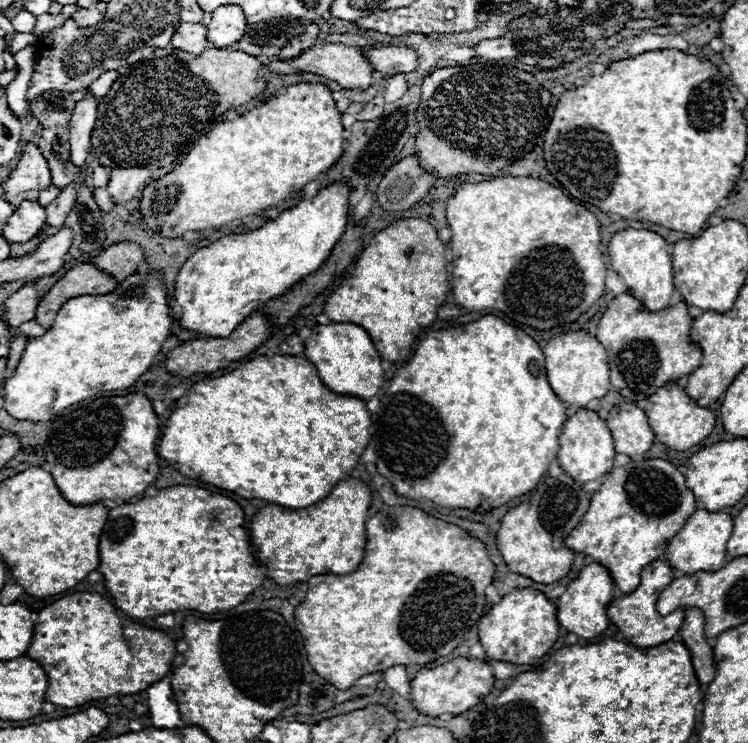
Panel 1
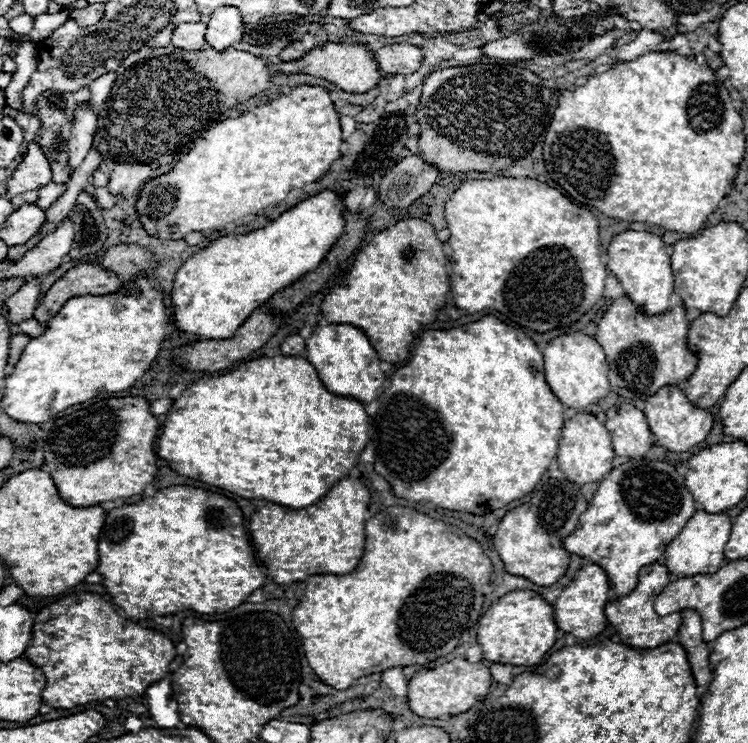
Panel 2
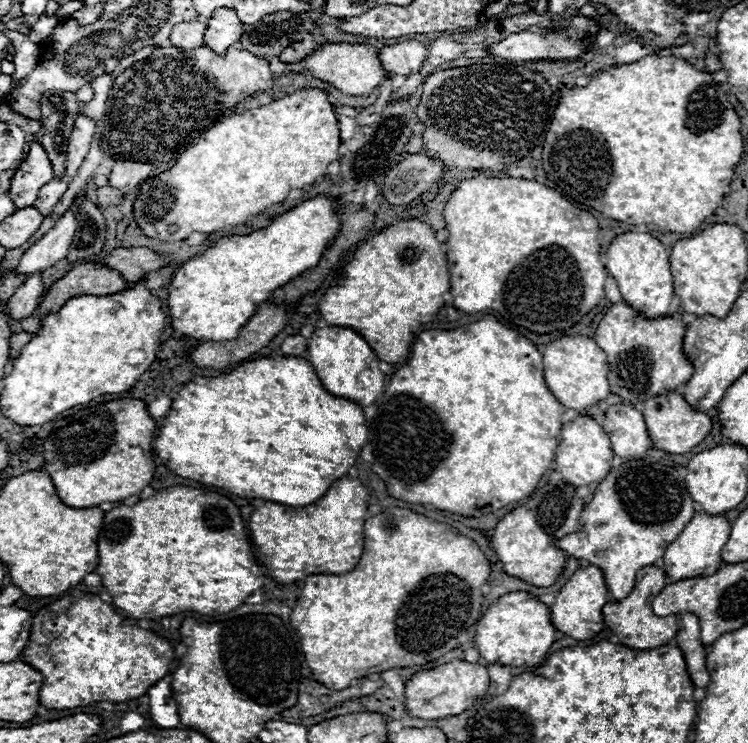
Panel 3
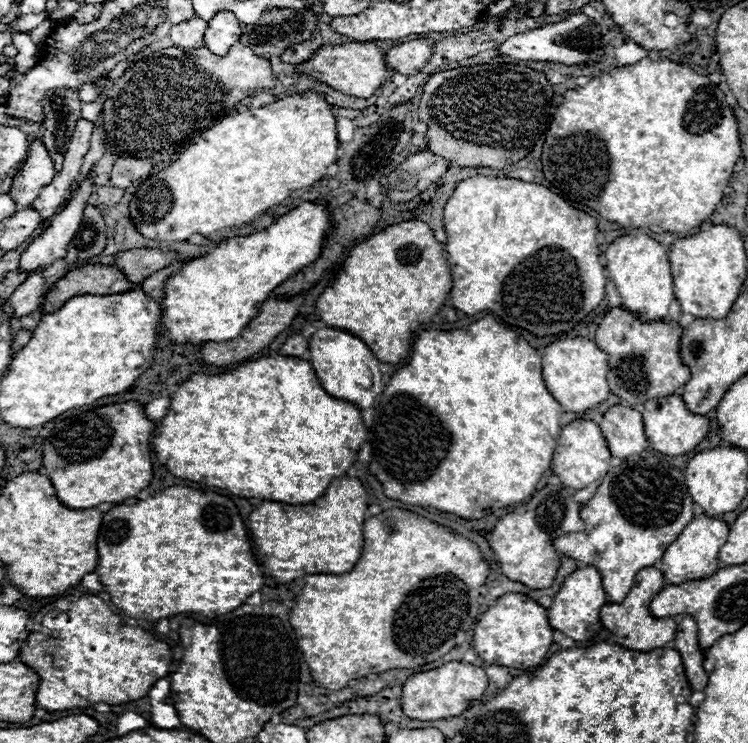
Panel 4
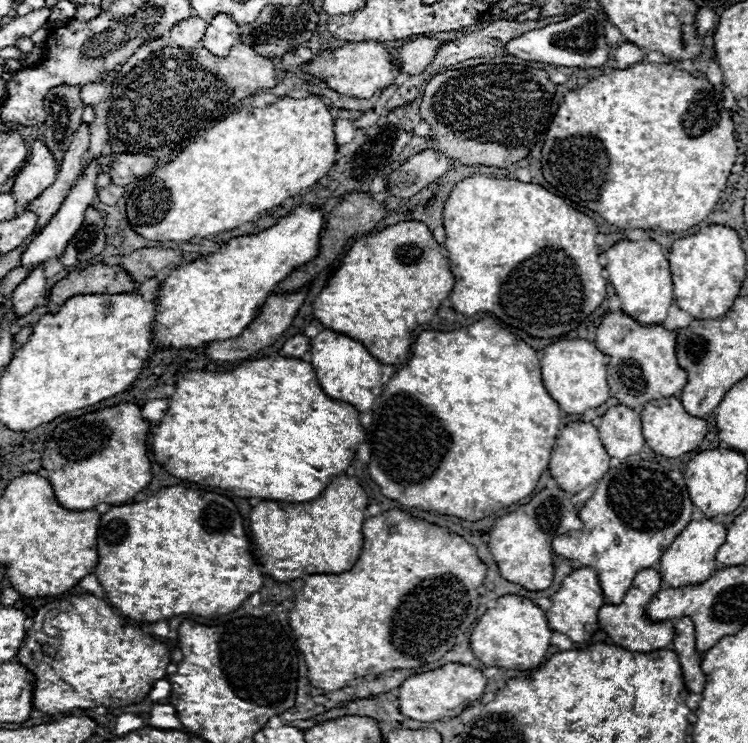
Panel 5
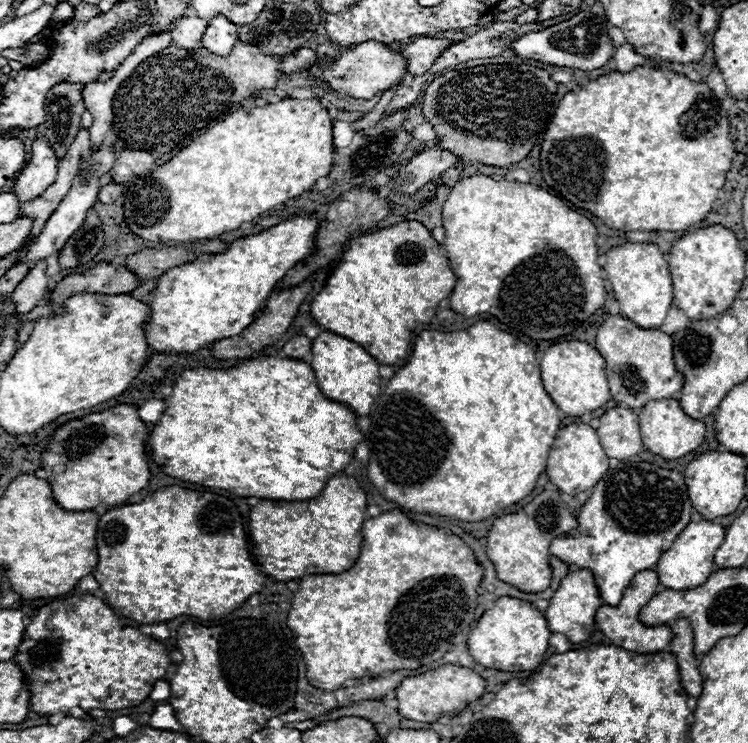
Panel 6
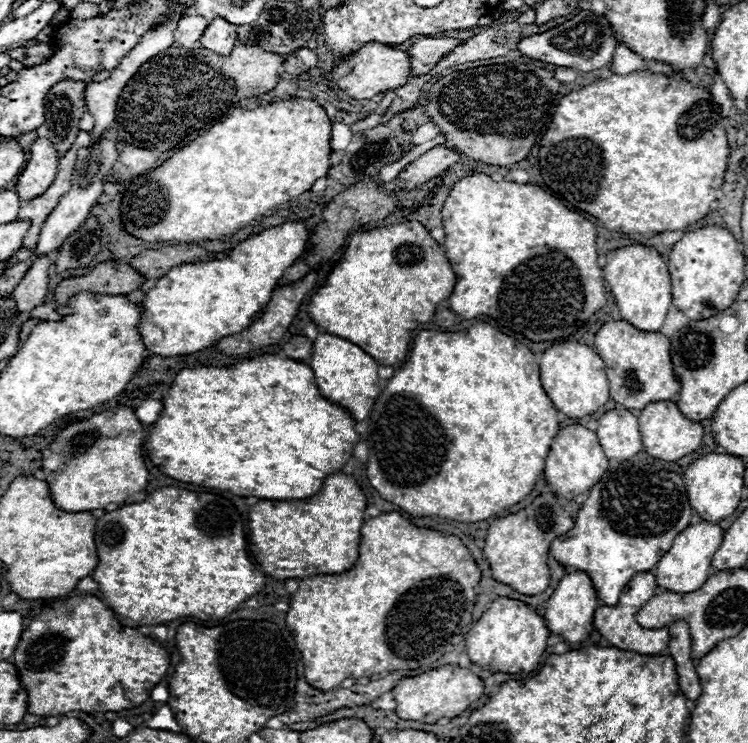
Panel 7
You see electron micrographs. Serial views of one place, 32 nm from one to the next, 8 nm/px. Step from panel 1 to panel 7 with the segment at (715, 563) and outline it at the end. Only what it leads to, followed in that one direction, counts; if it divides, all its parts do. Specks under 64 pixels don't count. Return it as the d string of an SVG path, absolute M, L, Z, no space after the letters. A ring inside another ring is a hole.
M706 522L690 524L686 530L682 530L682 534L676 536L672 548L662 556L662 560L652 570L656 576L656 586L660 590L670 590L678 594L698 590L708 580L708 576L714 572L710 562L712 562L714 552L722 544L722 538L724 538L724 532L720 530L718 524L706 524Z

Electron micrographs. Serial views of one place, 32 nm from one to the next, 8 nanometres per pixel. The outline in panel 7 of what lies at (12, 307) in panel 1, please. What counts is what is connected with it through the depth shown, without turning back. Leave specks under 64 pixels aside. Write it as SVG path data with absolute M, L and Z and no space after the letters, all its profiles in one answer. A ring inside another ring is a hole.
M48 254L34 258L26 276L20 280L20 284L10 294L16 300L20 312L30 312L36 306L44 304L46 292L48 292L48 268L50 268Z

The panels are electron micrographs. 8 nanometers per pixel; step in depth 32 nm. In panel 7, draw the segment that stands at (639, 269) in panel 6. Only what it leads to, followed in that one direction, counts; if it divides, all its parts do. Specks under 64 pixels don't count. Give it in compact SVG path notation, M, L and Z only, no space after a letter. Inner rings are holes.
M626 246L612 250L606 258L608 262L602 268L604 280L608 282L610 292L614 294L622 320L630 322L642 332L660 332L668 308L672 304L670 274L662 256L648 246Z

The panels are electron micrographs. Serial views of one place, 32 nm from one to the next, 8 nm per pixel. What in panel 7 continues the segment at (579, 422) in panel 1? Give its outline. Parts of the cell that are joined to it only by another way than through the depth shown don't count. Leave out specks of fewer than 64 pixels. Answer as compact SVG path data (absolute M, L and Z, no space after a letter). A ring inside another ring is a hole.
M568 426L560 430L554 442L550 444L550 452L546 456L544 478L556 496L572 500L578 494L588 492L602 478L606 470L608 470L608 458L602 452L596 434L592 430L586 430L584 426Z

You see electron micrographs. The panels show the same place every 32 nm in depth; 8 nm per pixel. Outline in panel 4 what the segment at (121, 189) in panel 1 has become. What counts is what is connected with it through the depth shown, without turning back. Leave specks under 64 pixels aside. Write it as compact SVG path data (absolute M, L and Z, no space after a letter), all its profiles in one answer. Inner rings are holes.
M120 156L110 172L110 184L118 188L138 186L142 178L148 178L152 174L154 162L148 158L136 158L136 156Z

